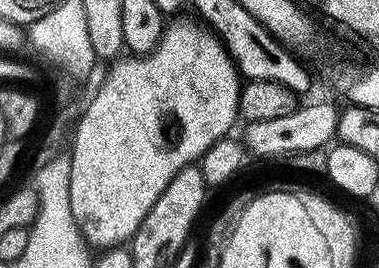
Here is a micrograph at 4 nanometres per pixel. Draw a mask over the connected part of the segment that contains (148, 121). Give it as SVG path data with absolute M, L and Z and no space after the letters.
M177 18L166 23L160 42L153 47L148 56L125 54L114 59L108 65L109 73L106 74L101 89L94 94L93 101L83 108L76 122L75 131L71 136L71 151L68 153L71 158L71 214L79 226L82 236L85 237L85 243L94 249L112 249L132 241L137 227L143 222L143 218L147 218L147 210L151 210L151 206L155 206L155 198L159 198L159 194L163 194L163 190L167 190L167 182L171 182L171 178L175 178L175 174L179 174L179 170L196 165L205 155L206 150L215 142L226 139L232 133L229 131L232 130L233 123L238 123L243 77L237 69L236 61L230 56L229 49L225 47L221 37L212 28L203 26L202 21L197 18L181 19Z

